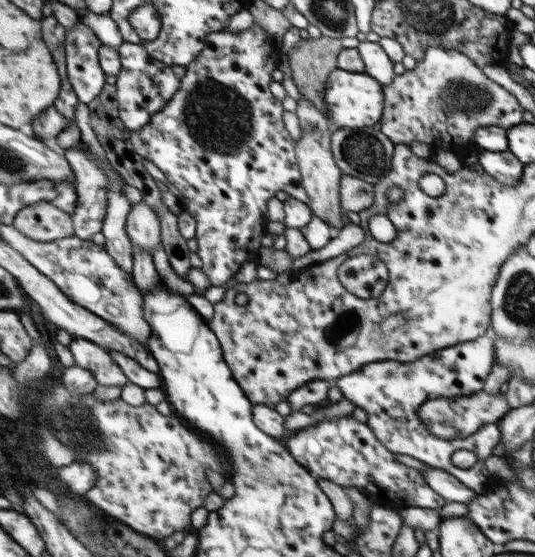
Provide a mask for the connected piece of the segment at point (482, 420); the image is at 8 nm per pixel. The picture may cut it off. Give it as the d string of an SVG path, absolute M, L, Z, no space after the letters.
M479 390L478 393L468 397L436 397L428 399L427 404L421 406L420 414L428 430L434 435L444 439L468 438L478 432L483 425L494 424L511 412L512 406L507 396L498 392L496 396Z

